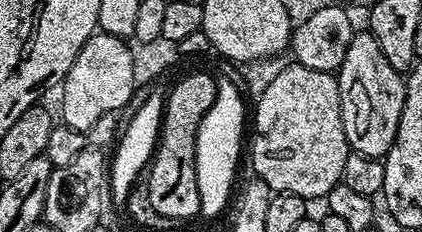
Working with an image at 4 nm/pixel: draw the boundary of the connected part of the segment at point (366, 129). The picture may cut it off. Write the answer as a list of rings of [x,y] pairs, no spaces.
[[[369,32],[355,33],[348,52],[344,55],[344,64],[336,71],[338,91],[342,101],[342,123],[344,136],[351,151],[369,158],[385,159],[387,152],[396,140],[396,128],[406,99],[406,83],[403,75],[380,52]]]

